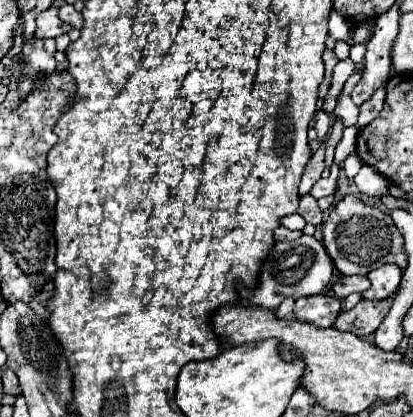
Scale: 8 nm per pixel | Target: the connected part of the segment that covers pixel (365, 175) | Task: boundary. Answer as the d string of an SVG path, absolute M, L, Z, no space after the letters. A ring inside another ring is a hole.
M370 165L362 167L358 171L358 175L354 177L354 181L356 181L358 189L374 201L380 201L382 195L388 195L388 187L386 187L384 177L380 177L380 173L376 173L376 169L372 169Z

